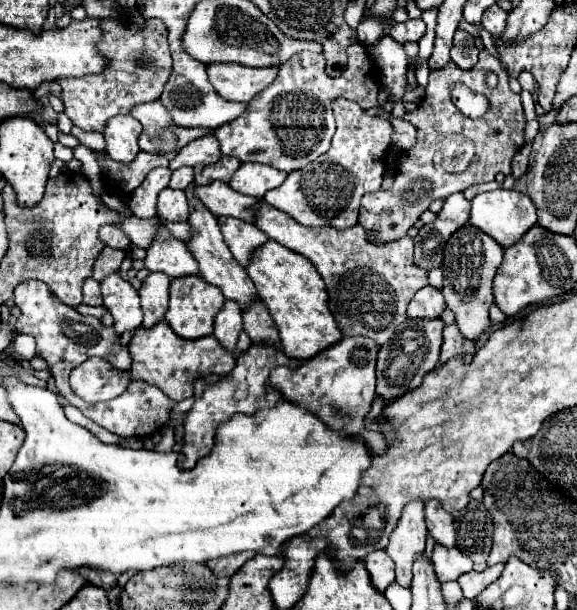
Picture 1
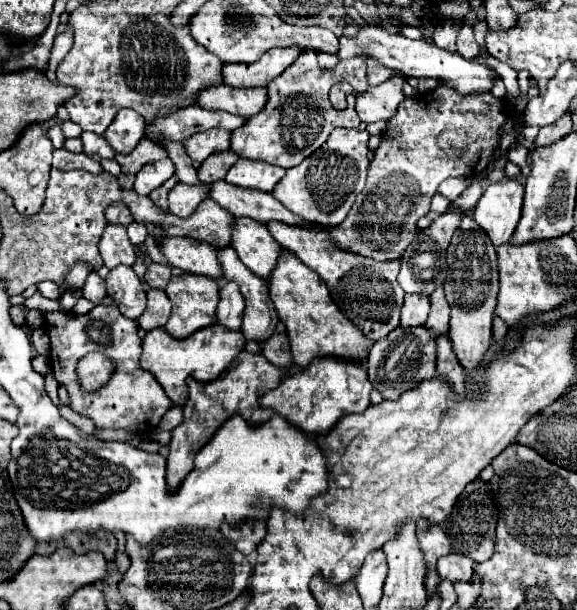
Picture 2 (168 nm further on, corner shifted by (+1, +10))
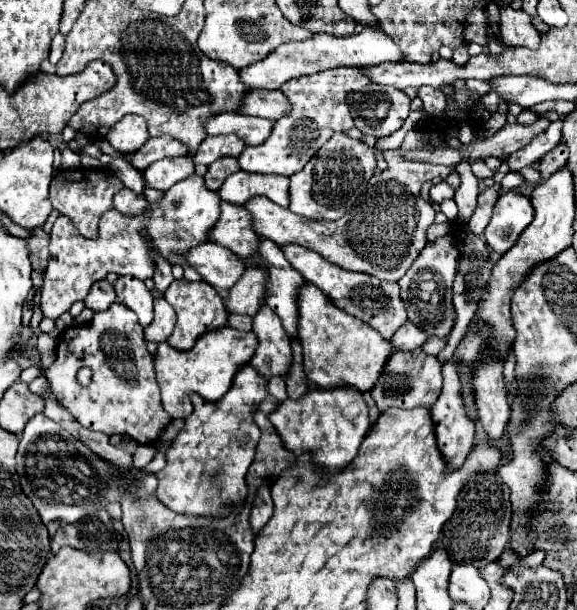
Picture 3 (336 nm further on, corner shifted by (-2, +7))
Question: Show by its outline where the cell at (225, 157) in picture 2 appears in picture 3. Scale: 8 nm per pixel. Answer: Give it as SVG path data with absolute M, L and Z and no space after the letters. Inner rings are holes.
M221 157L217 159L213 165L209 165L209 171L205 173L205 185L207 189L219 191L219 187L223 185L223 181L231 175L239 171L239 163L233 157Z

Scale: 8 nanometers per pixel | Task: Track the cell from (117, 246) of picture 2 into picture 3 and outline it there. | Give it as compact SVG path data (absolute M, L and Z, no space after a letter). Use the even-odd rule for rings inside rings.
M191 175L185 181L173 185L165 195L153 203L149 209L137 217L123 217L111 209L99 219L99 237L95 241L85 239L69 217L59 215L53 223L51 243L49 243L49 265L45 269L43 289L41 289L41 309L49 319L57 319L71 309L75 301L83 301L91 285L105 279L109 273L133 275L139 279L151 279L155 271L155 257L151 255L151 245L157 247L159 255L169 261L171 255L187 255L193 245L209 241L209 233L219 221L221 197L217 191L209 191L203 177Z

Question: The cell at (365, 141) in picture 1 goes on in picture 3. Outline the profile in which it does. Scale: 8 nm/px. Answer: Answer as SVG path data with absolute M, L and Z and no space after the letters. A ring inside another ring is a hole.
M335 133L291 179L291 205L289 209L301 217L307 219L329 219L335 221L347 213L347 209L355 203L355 199L361 195L363 187L375 173L377 161L373 155L373 149L367 147L363 141L351 139L345 133Z

